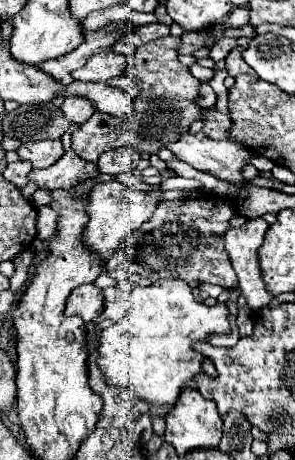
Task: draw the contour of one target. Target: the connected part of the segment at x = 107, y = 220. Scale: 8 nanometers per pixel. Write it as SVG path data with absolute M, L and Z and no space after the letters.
M116 179L110 181L102 181L94 187L94 191L90 193L90 202L86 207L89 215L89 221L86 225L86 233L84 233L84 245L98 251L102 255L102 259L110 257L110 249L118 247L120 241L128 235L128 231L138 229L144 221L150 219L150 215L154 213L154 209L158 207L160 199L152 197L148 191L142 189L132 189Z

